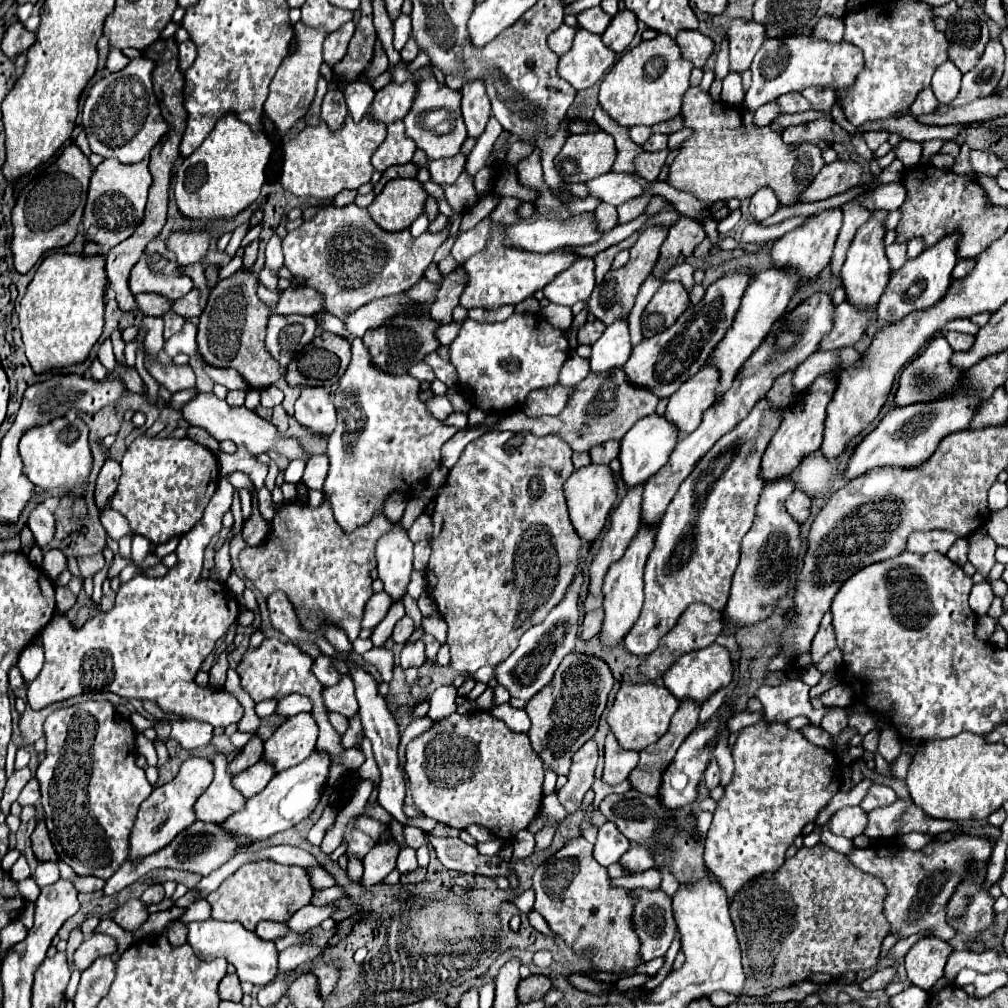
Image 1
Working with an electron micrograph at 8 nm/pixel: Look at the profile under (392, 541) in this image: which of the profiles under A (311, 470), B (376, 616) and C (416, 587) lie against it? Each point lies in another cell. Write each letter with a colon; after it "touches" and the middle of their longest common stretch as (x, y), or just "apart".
A: apart
B: touches (389, 596)
C: touches (409, 582)

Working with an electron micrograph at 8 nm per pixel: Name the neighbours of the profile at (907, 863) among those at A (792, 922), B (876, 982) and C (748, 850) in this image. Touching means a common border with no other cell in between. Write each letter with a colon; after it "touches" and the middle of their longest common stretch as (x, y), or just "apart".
A: touches (881, 883)
B: apart
C: apart

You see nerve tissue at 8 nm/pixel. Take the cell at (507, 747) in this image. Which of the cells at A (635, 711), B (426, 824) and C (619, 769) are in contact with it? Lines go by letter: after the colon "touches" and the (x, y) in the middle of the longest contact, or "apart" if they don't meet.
A: apart
B: touches (431, 818)
C: apart

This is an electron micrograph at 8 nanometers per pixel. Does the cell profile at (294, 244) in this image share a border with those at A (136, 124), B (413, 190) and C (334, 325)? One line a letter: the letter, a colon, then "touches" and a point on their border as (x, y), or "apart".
A: apart
B: touches (382, 227)
C: touches (334, 316)

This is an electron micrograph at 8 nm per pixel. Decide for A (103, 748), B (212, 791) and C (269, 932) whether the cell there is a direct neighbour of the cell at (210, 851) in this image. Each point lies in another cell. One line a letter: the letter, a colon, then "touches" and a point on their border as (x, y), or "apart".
A: touches (116, 871)
B: touches (207, 822)
C: apart

